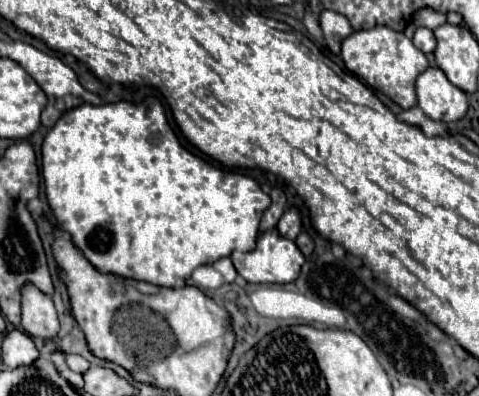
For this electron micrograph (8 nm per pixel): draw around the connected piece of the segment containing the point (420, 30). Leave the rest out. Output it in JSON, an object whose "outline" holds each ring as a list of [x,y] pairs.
{"outline":[[[417,27],[415,35],[413,35],[413,45],[417,49],[421,49],[423,53],[431,53],[435,49],[435,45],[437,45],[433,31],[427,29],[427,27]]]}

